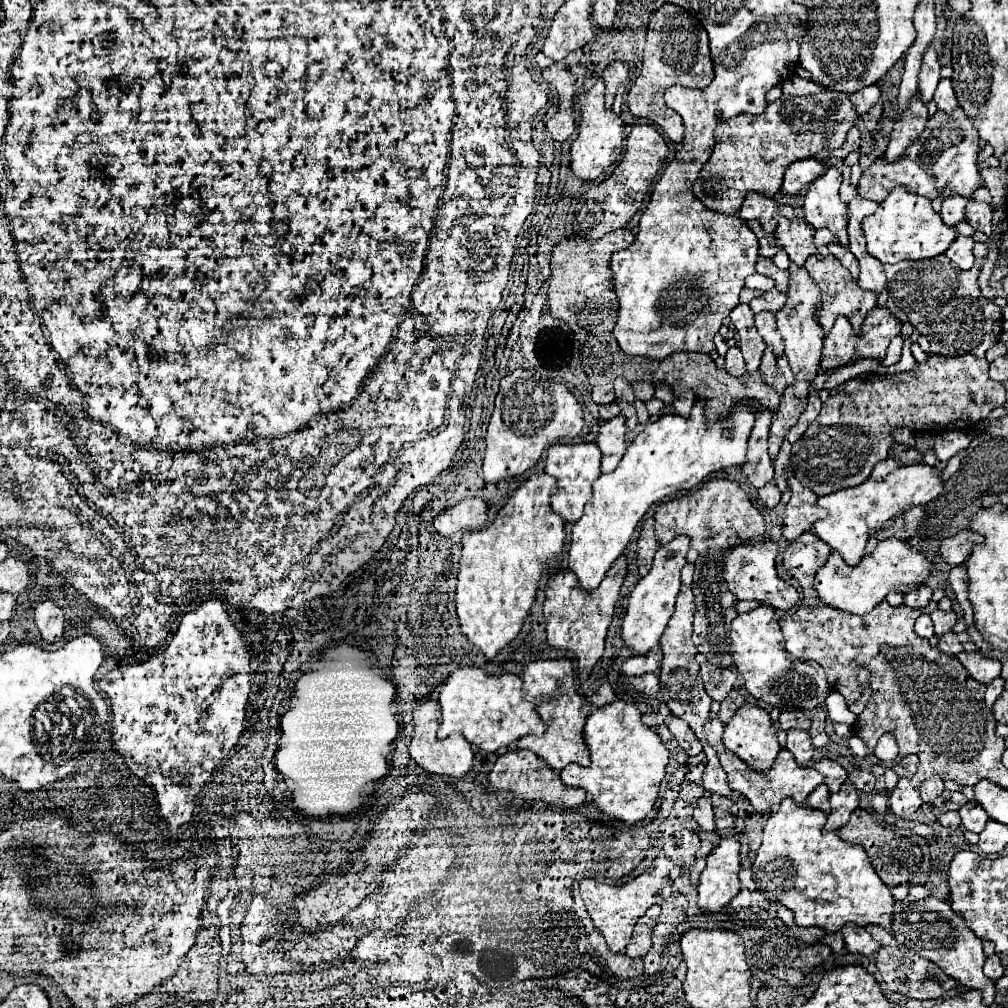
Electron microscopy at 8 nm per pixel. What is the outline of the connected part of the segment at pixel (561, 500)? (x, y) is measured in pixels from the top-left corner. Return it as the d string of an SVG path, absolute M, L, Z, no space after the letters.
M594 442L582 444L554 444L548 448L546 472L556 478L556 486L550 494L550 504L556 514L560 514L566 522L576 522L582 516L586 502L592 498L592 482L600 476L600 460L602 452Z

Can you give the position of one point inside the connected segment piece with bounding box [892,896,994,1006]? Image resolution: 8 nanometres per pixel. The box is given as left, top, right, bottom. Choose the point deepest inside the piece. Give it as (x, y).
(930, 927)

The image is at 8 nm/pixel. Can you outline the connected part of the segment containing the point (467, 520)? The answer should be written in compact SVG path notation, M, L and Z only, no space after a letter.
M466 498L442 512L434 520L434 528L442 536L452 536L458 530L480 530L486 526L486 502L480 498Z

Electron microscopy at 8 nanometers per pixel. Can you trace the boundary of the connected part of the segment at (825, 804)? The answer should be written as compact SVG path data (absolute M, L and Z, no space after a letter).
M820 784L808 798L806 798L806 806L808 808L814 808L814 810L822 810L824 814L828 814L830 812L830 802L828 802L828 796L830 796L830 792L828 792L828 788L824 786L824 784Z

